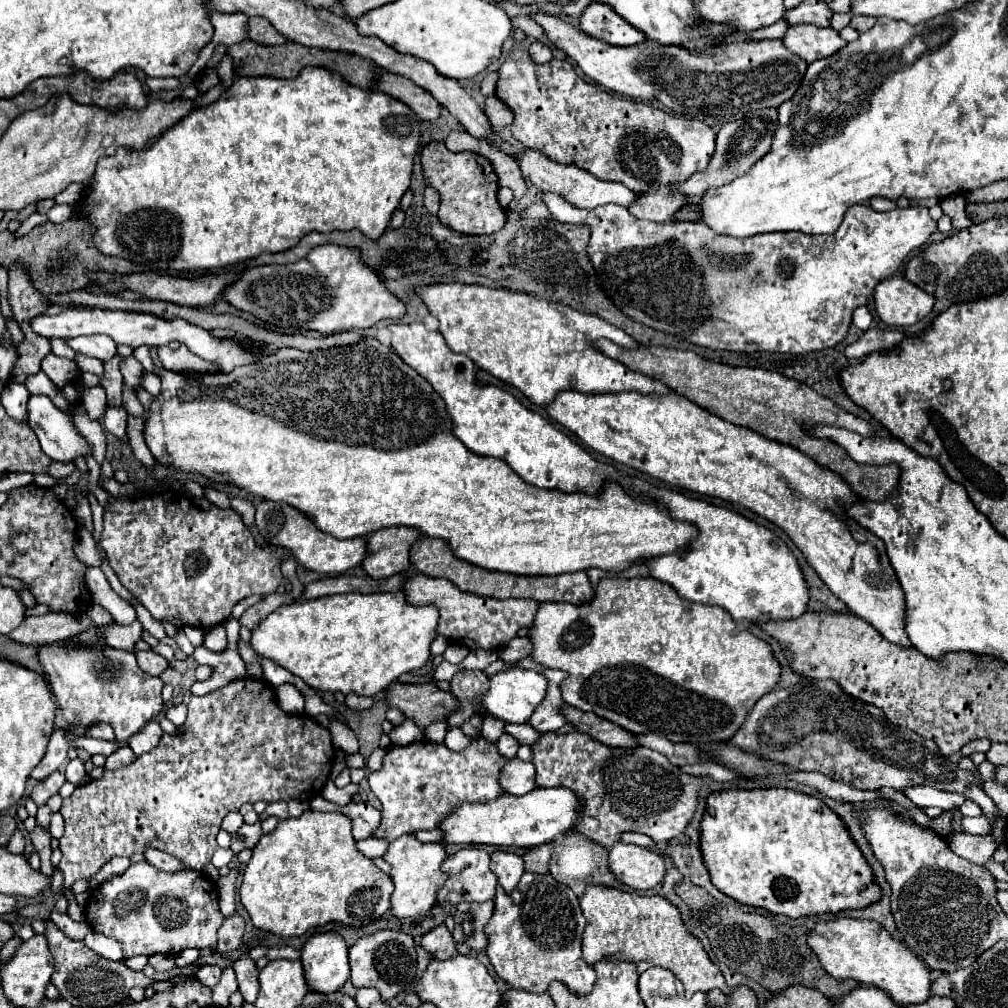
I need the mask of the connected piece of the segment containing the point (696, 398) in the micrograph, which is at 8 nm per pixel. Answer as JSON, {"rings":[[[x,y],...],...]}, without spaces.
{"rings":[[[600,340],[598,342],[600,350],[622,362],[634,372],[646,374],[650,378],[656,378],[664,382],[668,388],[676,390],[680,396],[688,398],[690,402],[706,408],[708,412],[750,428],[770,440],[790,444],[804,452],[806,456],[814,458],[820,466],[826,466],[828,470],[840,474],[850,488],[868,502],[882,502],[888,496],[894,496],[898,492],[900,484],[900,466],[868,466],[868,464],[858,464],[848,458],[846,450],[838,446],[832,440],[826,438],[816,438],[808,430],[808,426],[842,426],[846,430],[858,432],[860,436],[874,438],[874,430],[866,420],[858,420],[854,414],[842,410],[838,404],[832,400],[820,396],[818,392],[810,390],[806,384],[800,384],[798,380],[786,378],[778,372],[762,370],[762,368],[734,368],[726,366],[714,360],[706,360],[692,350],[668,350],[668,348],[658,348],[658,346],[640,346],[638,350],[628,350],[612,344],[610,340]]]}

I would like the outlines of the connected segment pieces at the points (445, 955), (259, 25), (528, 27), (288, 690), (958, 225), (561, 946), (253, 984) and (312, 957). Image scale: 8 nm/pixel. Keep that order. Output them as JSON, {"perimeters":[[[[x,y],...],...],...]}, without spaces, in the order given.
{"perimeters":[[[[444,924],[432,928],[428,934],[424,934],[422,936],[422,946],[434,958],[440,958],[440,960],[448,960],[448,958],[454,958],[458,954],[456,952],[456,942],[454,942],[450,930]]],[[[250,18],[248,22],[248,36],[258,42],[258,44],[266,44],[266,46],[280,46],[286,44],[288,38],[278,34],[278,30],[274,30],[274,26],[270,26],[270,22],[266,18]]],[[[518,16],[518,18],[514,18],[514,26],[522,28],[530,38],[542,38],[544,36],[542,26],[538,26],[538,22],[534,22],[534,18],[530,18],[530,16]]],[[[282,684],[276,688],[278,704],[284,712],[290,714],[302,714],[304,712],[304,696],[298,692],[294,684]]],[[[949,196],[940,201],[943,213],[952,218],[952,224],[956,230],[964,230],[972,226],[972,222],[966,218],[966,200],[963,196]]],[[[524,872],[512,894],[506,894],[500,886],[496,888],[494,914],[490,922],[484,926],[484,932],[488,936],[486,954],[496,974],[502,980],[506,980],[512,988],[526,990],[526,992],[544,992],[552,980],[558,980],[576,994],[588,994],[596,982],[596,972],[592,966],[584,962],[580,952],[584,926],[586,926],[586,920],[578,906],[578,896],[568,886],[562,886],[550,874]]],[[[242,954],[240,958],[234,960],[234,972],[240,984],[240,992],[244,996],[246,1002],[256,1002],[256,994],[258,994],[258,974],[260,970],[256,968],[256,962],[246,954]]],[[[316,932],[300,950],[306,980],[316,992],[336,992],[350,976],[348,944],[338,932]]]]}

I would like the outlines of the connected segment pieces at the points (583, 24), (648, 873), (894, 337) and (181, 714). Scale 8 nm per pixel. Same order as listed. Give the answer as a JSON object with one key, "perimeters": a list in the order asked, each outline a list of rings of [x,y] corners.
{"perimeters":[[[[594,2],[584,10],[580,16],[580,30],[612,46],[638,46],[646,42],[646,36],[638,28],[630,26],[610,4],[602,2]]],[[[614,844],[610,850],[610,868],[624,884],[634,890],[650,890],[664,880],[666,858],[664,854],[634,846]]],[[[872,328],[868,332],[864,332],[864,336],[860,340],[856,340],[854,344],[844,348],[844,356],[850,360],[862,360],[872,352],[878,350],[886,350],[886,348],[894,348],[900,342],[904,342],[908,336],[900,330],[880,330],[880,328]]],[[[186,704],[170,706],[170,708],[166,710],[166,718],[168,718],[168,720],[174,724],[174,726],[182,726],[182,722],[186,720],[186,712],[188,712]]]]}

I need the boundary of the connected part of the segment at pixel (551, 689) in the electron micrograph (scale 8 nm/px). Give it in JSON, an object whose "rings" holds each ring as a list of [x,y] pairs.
{"rings":[[[546,668],[544,676],[548,680],[546,698],[542,700],[542,704],[536,708],[534,716],[530,718],[530,726],[534,726],[540,732],[556,732],[558,728],[566,724],[566,718],[562,714],[564,700],[560,692],[560,684],[566,680],[566,672]]]}

